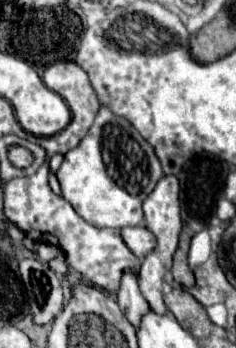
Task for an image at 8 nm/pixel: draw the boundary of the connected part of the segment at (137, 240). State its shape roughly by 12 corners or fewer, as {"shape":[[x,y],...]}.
{"shape":[[144,226],[124,228],[122,240],[144,258],[156,248],[156,238]]}

